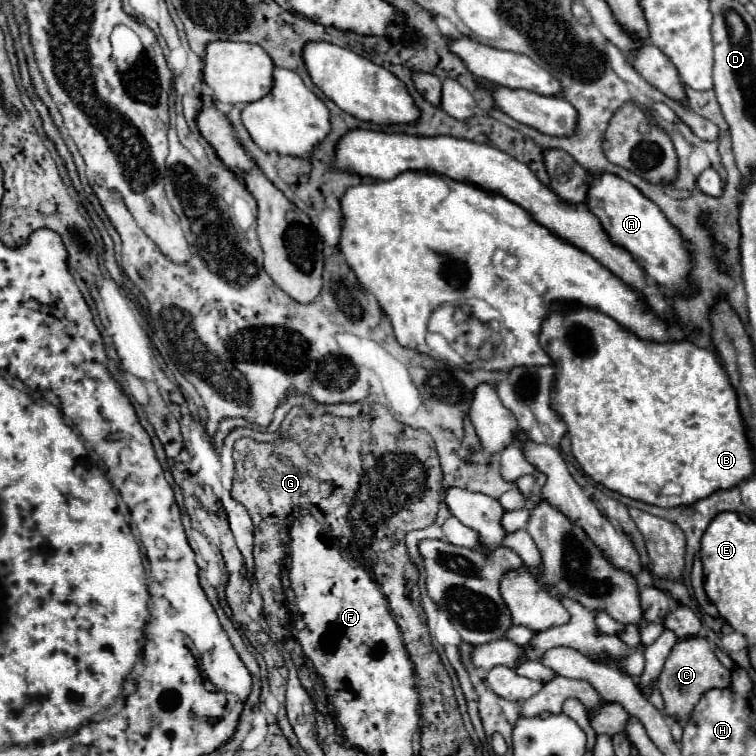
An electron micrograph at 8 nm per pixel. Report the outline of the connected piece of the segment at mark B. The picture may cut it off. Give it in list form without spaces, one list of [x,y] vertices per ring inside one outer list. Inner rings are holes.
[[[551,305],[541,327],[541,345],[555,365],[551,407],[569,429],[577,463],[595,483],[629,499],[657,507],[679,507],[755,477],[735,391],[711,349],[699,349],[689,341],[655,343],[641,339],[601,311],[583,305]]]

